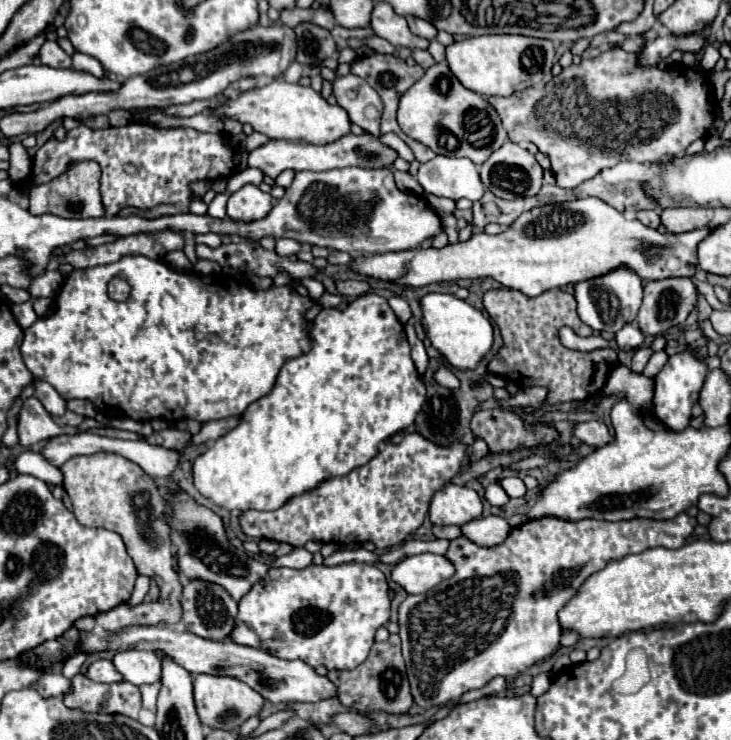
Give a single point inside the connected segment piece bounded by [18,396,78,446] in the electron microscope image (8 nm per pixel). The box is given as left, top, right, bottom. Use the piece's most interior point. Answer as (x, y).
(35, 424)

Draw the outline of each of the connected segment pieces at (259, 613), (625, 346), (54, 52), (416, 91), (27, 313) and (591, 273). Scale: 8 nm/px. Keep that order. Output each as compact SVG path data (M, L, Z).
M340 564L340 566L308 566L302 570L292 570L292 568L278 568L278 570L270 570L266 574L264 580L260 580L258 584L252 586L252 590L248 594L244 594L238 602L238 614L234 618L234 628L230 632L230 640L236 644L244 644L244 646L252 646L252 648L260 648L266 650L278 658L286 658L286 660L304 660L306 664L310 664L312 668L318 666L326 666L328 670L352 670L358 664L362 664L374 644L374 632L384 626L390 618L390 596L388 596L388 582L384 578L384 574L372 566L372 564Z
M630 322L630 324L626 324L622 330L616 332L618 348L620 348L620 350L628 350L628 352L640 348L640 346L644 344L644 338L646 338L646 336L644 336L644 332L638 328L636 322Z
M46 40L40 48L40 62L52 68L72 68L72 58L58 46L56 40Z
M438 62L428 68L424 76L400 98L398 124L406 136L422 142L436 154L466 156L476 166L484 164L490 154L508 140L508 134L488 100L482 94L464 88L446 62Z
M32 302L14 304L14 306L12 306L12 312L14 312L14 318L18 320L18 324L20 324L24 330L30 328L30 326L38 320L38 316L36 316L36 312L34 312L34 308L32 308Z
M580 198L574 202L562 203L559 212L578 212L582 214L582 224L574 226L566 234L540 234L542 232L542 206L532 208L528 212L522 212L512 226L508 226L504 232L496 236L488 236L484 232L474 234L466 242L456 242L456 244L446 244L444 248L412 248L412 250L402 250L402 252L384 252L384 254L372 254L372 256L356 256L350 262L350 268L356 274L362 276L372 276L378 280L394 282L398 286L428 286L428 284L440 284L440 282L456 282L460 278L494 278L500 282L504 288L518 290L526 296L540 296L548 290L562 288L566 284L576 284L582 280L592 280L598 276L604 276L620 266L630 268L636 272L642 280L664 280L672 276L694 276L696 270L696 246L698 242L706 236L708 230L692 230L684 234L668 234L668 232L658 232L648 226L644 226L640 220L626 220L616 208L608 206L600 198Z

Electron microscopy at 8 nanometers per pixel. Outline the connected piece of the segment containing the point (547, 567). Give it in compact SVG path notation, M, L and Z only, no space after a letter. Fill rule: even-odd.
M686 512L672 520L634 518L624 522L566 522L548 516L512 528L506 542L494 548L476 546L464 536L452 540L444 558L456 568L454 576L424 594L406 596L398 608L398 636L402 640L402 656L406 660L414 702L422 708L444 706L460 700L462 694L470 690L486 686L494 676L508 678L526 672L558 650L564 632L558 622L558 612L576 596L592 574L606 568L612 560L622 560L628 554L638 554L648 548L680 548L694 526L696 518L690 518Z

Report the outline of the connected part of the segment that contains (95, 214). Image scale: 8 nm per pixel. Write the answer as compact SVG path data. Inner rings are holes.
M94 162L74 164L70 172L54 178L46 184L28 184L28 210L30 214L54 214L60 218L100 218L104 216L102 196L100 196L100 166Z

